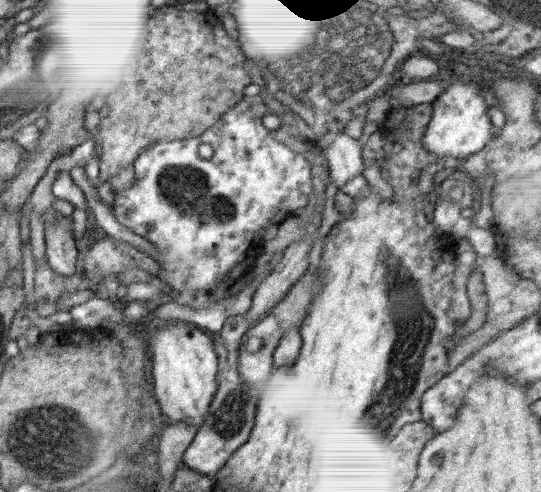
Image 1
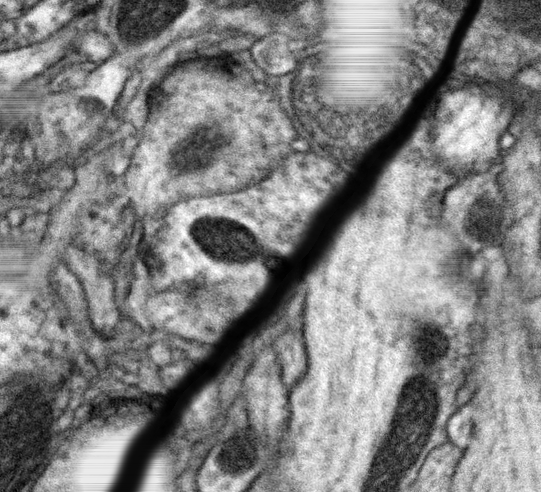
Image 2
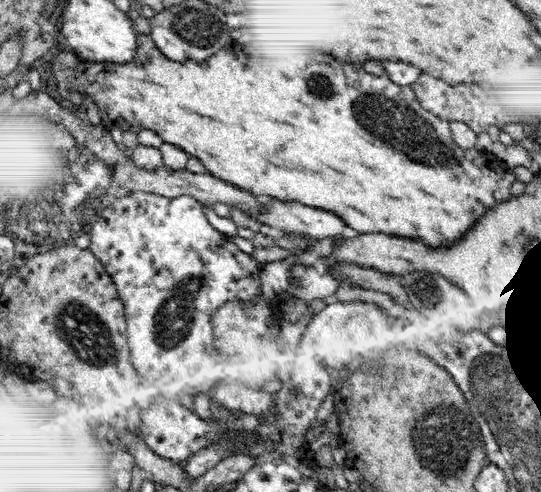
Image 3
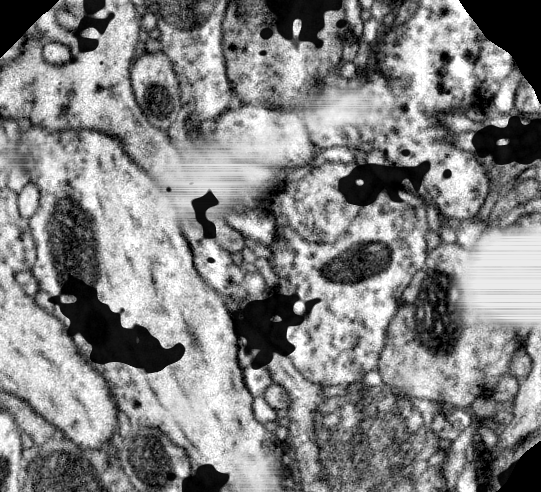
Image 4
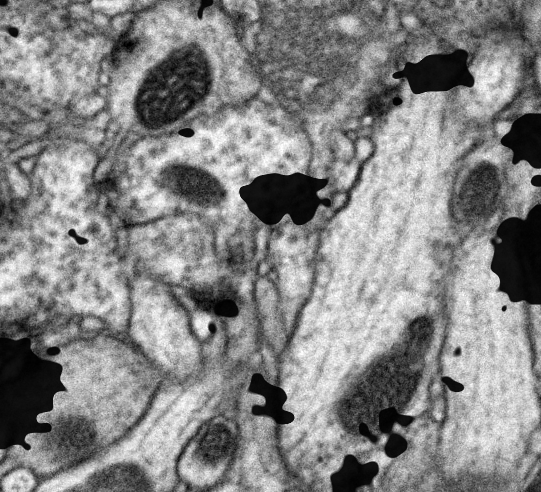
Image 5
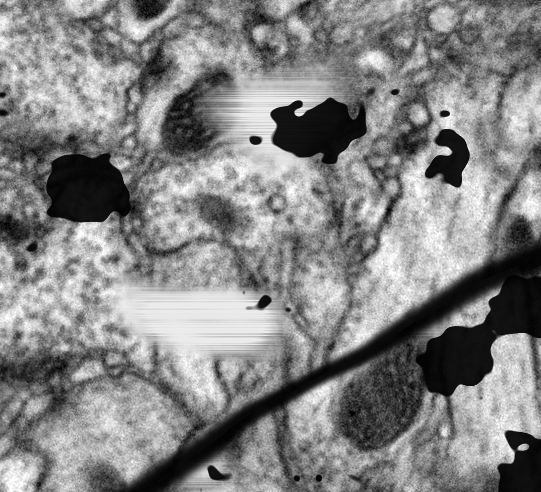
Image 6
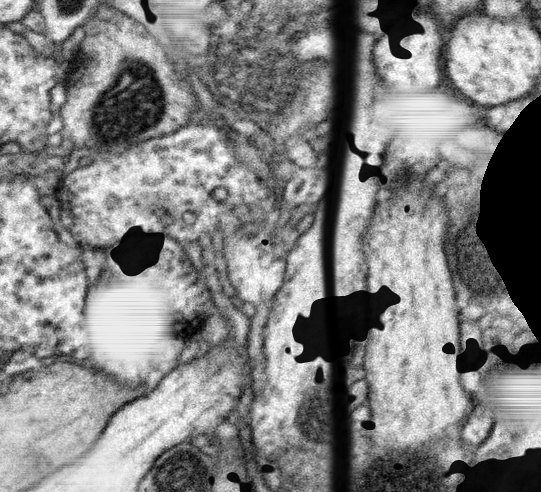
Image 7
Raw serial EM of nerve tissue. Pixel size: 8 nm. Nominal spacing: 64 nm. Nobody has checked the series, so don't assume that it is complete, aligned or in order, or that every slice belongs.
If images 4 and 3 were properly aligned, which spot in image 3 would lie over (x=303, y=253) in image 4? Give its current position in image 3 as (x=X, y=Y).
(x=223, y=282)

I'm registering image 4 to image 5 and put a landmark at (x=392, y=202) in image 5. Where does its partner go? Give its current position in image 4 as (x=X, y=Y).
(x=206, y=394)

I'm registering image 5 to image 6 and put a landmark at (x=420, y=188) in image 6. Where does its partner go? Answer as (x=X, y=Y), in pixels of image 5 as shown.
(x=391, y=145)

